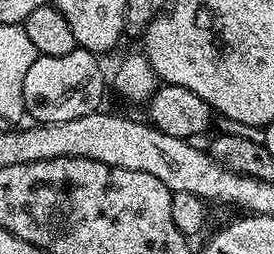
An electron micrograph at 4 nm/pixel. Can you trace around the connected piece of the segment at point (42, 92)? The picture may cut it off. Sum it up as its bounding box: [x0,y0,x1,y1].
[24,49,108,123]

